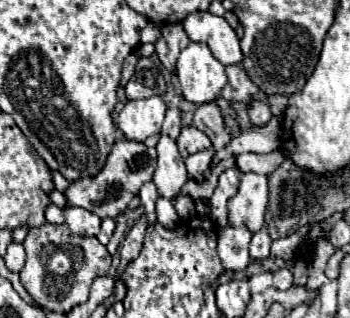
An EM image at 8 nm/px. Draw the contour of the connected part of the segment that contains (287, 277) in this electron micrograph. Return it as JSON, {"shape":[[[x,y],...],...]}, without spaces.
{"shape":[[[282,268],[273,273],[272,286],[279,290],[287,290],[293,284],[292,273],[287,268]]]}

